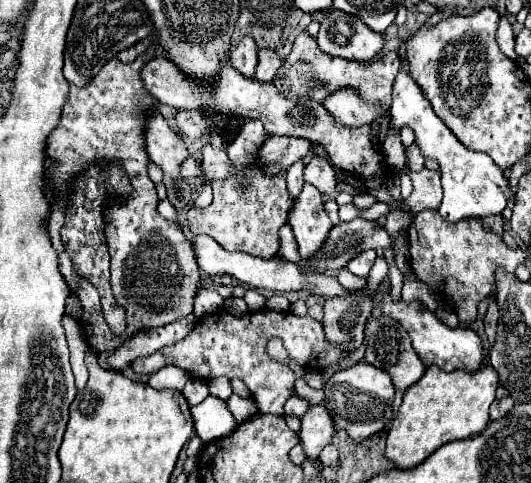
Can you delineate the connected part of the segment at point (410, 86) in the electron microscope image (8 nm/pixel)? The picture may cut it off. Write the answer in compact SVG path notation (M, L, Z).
M400 71L394 81L390 115L392 115L392 119L390 119L392 129L400 131L402 127L410 127L416 133L416 145L418 145L420 153L426 159L438 161L442 189L444 189L444 199L442 199L442 205L438 207L438 211L444 219L460 221L460 219L468 219L468 217L482 219L490 215L501 214L512 197L510 181L504 177L500 167L494 161L490 161L490 155L466 149L450 133L450 129L442 123L442 119L432 111L428 99L422 95L416 81L406 71Z

